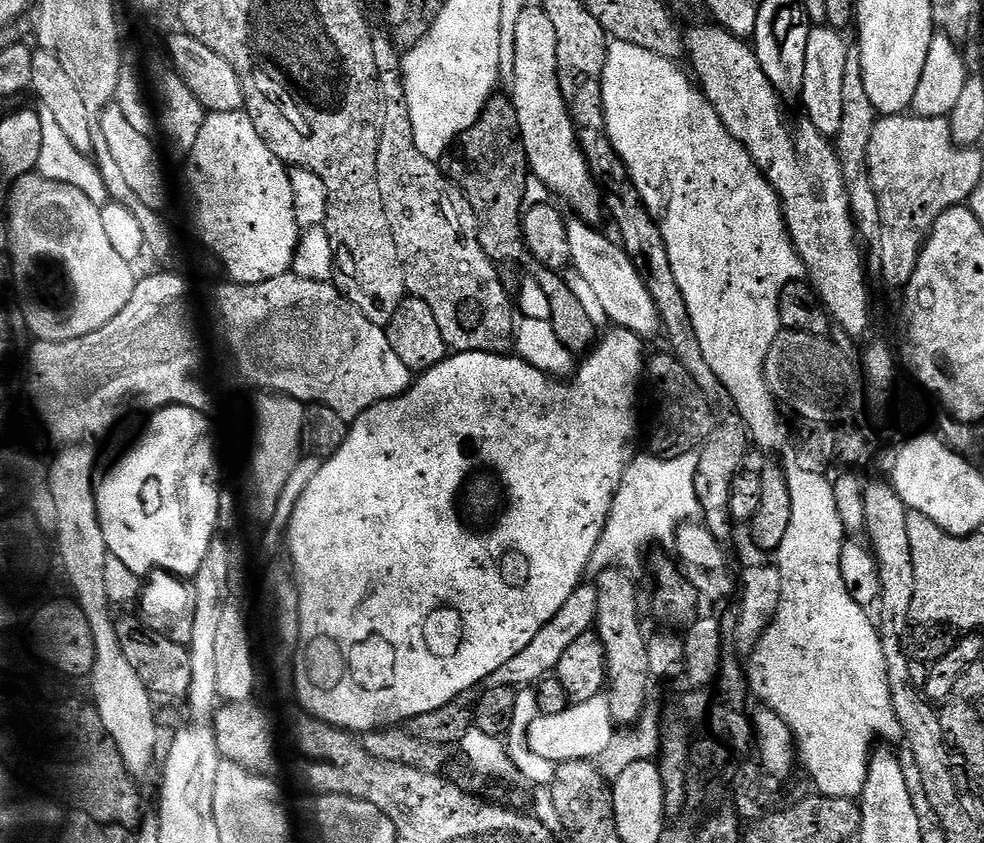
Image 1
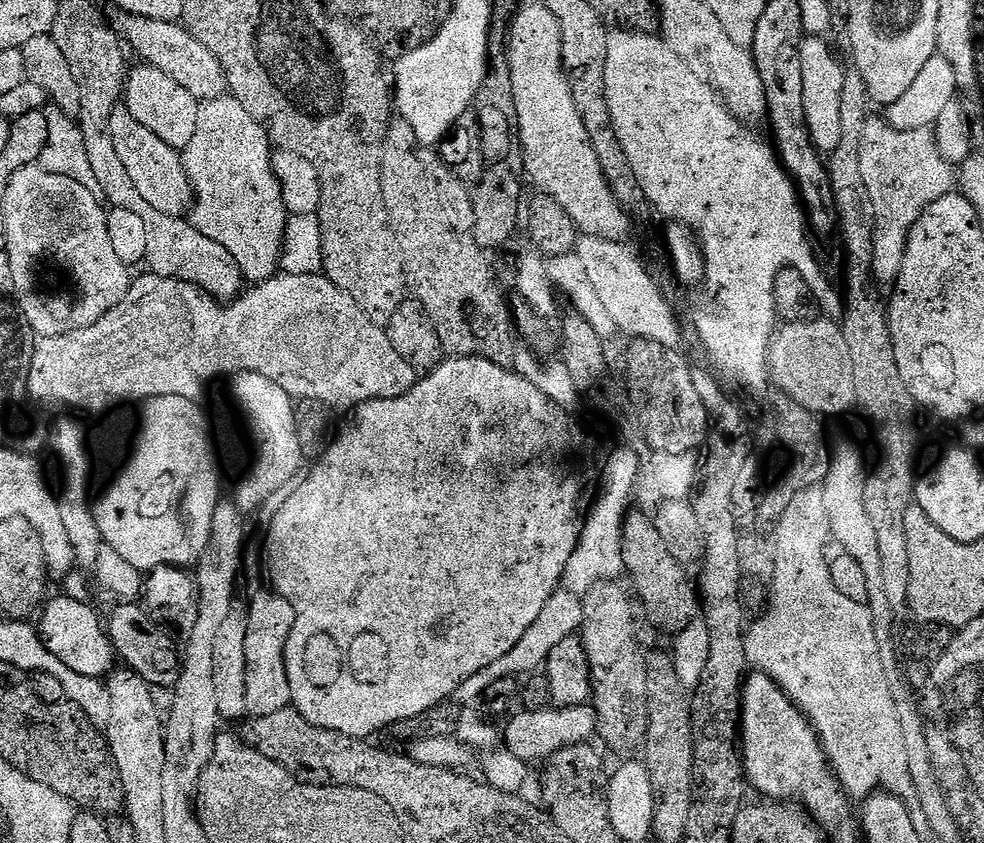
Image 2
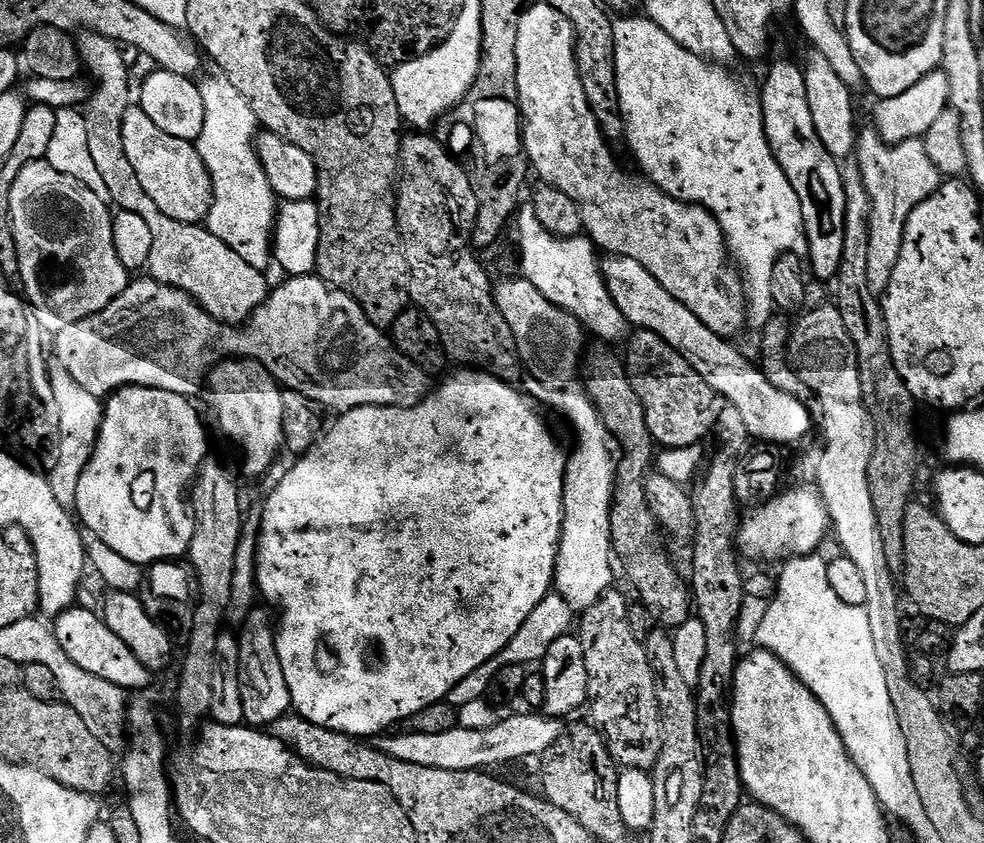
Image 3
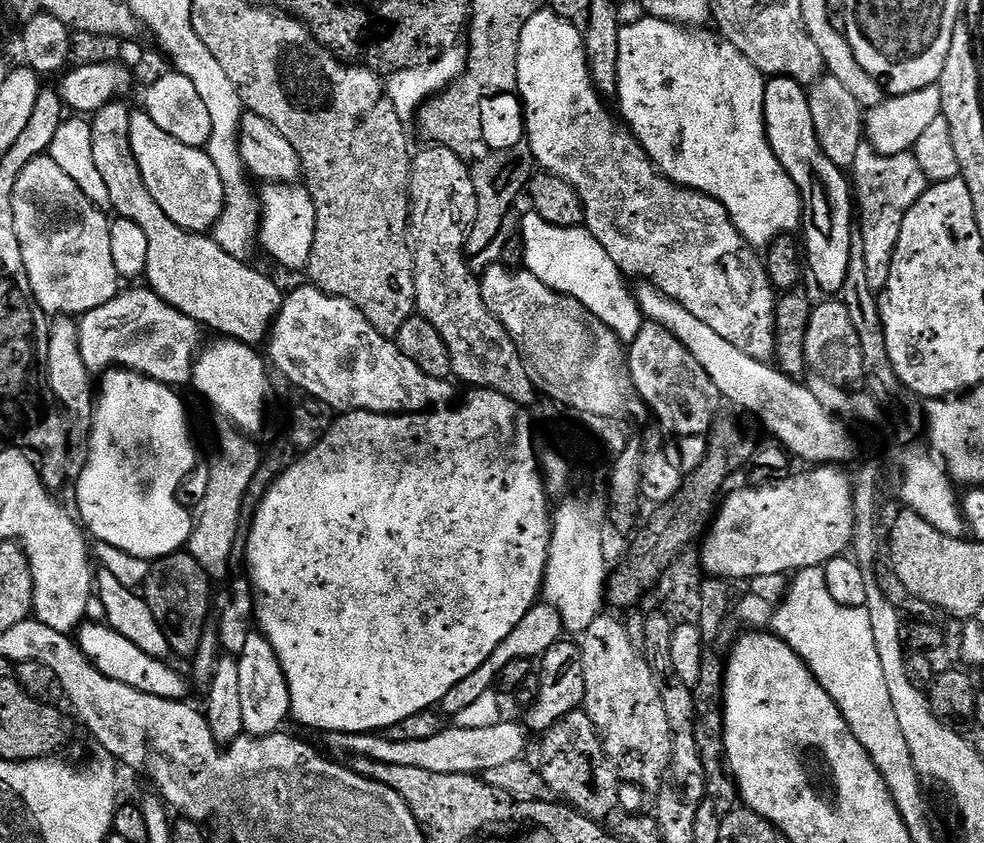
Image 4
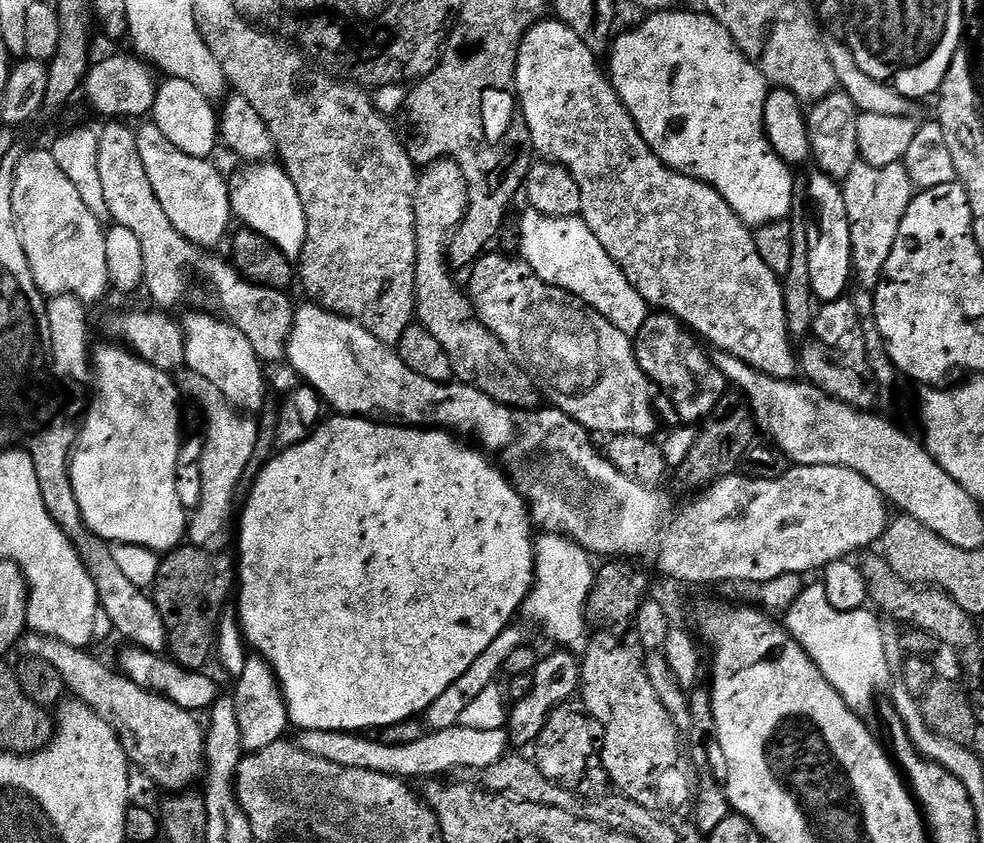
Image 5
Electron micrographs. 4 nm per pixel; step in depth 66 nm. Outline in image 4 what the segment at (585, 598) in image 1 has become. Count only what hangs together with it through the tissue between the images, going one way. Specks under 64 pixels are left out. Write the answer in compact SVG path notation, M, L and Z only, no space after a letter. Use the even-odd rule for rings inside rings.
M546 602L537 603L536 607L531 608L526 614L526 618L522 618L522 622L518 622L518 626L514 626L514 630L506 634L498 650L494 650L494 654L490 654L490 658L486 658L486 662L482 662L482 666L478 666L478 670L470 674L470 678L462 678L462 682L458 682L458 686L454 686L450 694L446 694L446 698L442 701L443 715L453 718L460 710L473 706L483 693L493 691L502 670L513 667L517 662L528 662L524 660L532 660L535 656L536 659L543 657L544 652L550 650L550 646L554 646L562 639L563 632L564 623L560 621L558 610L554 610Z

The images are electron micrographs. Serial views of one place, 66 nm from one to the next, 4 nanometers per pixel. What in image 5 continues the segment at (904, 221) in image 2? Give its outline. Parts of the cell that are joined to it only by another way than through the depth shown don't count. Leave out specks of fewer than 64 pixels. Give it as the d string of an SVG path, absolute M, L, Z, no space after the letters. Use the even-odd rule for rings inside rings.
M859 160L842 182L846 198L846 214L850 218L850 242L852 243L852 272L855 283L864 290L874 290L884 277L886 258L894 250L894 238L898 238L898 226L910 206L914 185L903 166L870 166Z

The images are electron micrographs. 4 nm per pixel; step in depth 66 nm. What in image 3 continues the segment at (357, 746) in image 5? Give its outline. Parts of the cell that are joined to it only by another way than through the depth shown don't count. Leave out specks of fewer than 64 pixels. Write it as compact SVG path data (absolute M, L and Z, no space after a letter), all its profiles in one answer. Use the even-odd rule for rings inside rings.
M543 714L528 715L532 716L504 716L490 729L464 729L457 726L454 730L446 730L446 734L404 732L400 736L385 735L380 738L385 740L377 739L374 747L390 758L398 758L414 766L434 766L434 770L496 770L492 768L508 764L511 760L528 760L531 756L539 758L546 750L550 750L550 746L554 746L554 742L558 742L562 735L559 719Z

